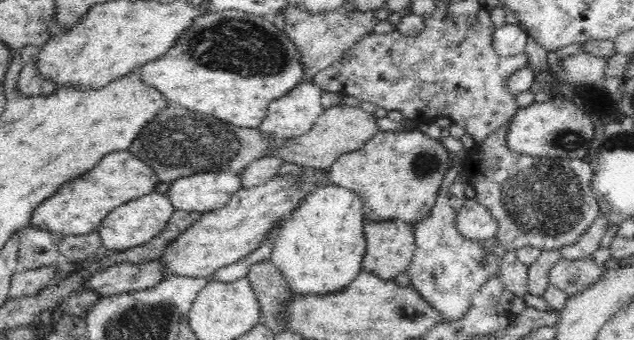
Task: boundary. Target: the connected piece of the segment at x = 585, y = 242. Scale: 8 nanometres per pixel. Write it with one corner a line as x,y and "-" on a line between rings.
600,213
600,215
594,220
593,225
590,226
580,238
578,238
576,243
559,249
561,257
574,260
591,256
592,253
599,248
600,241
602,241
602,237
606,235
608,227
610,227
608,218

